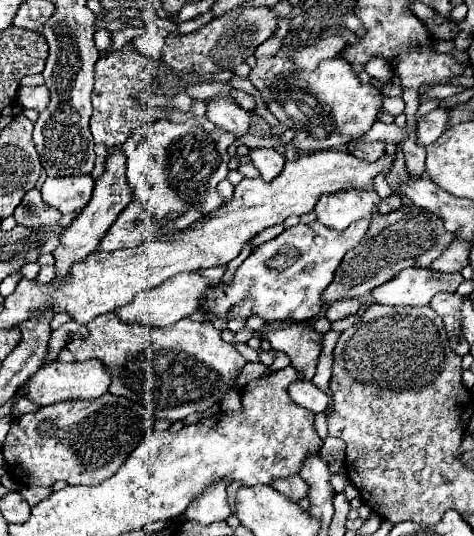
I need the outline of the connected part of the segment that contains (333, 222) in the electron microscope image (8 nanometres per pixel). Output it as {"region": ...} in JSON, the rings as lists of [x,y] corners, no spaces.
{"region":[[[348,189],[330,197],[320,197],[314,213],[322,225],[344,231],[358,219],[372,219],[372,215],[378,213],[378,201],[380,197],[376,191]]]}

